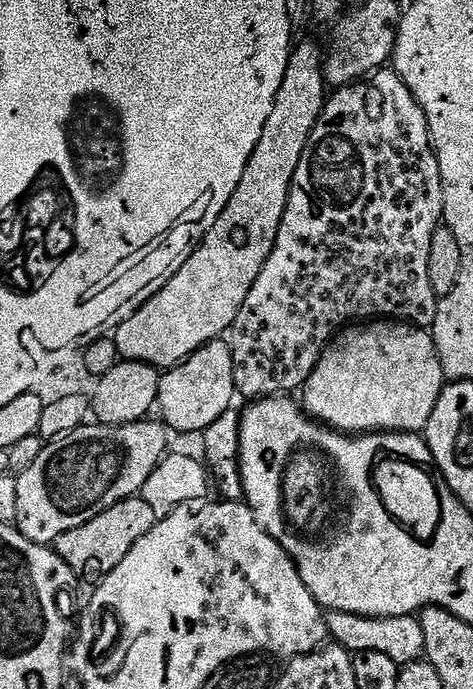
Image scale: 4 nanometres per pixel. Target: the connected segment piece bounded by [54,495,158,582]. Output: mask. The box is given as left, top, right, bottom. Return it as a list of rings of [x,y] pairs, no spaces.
[[[139,495],[131,496],[129,500],[120,500],[114,506],[110,506],[102,514],[98,514],[90,522],[78,526],[74,530],[66,530],[56,540],[55,552],[64,559],[66,566],[75,572],[77,577],[93,582],[99,582],[130,554],[134,542],[142,538],[154,527],[158,517],[154,510],[150,510],[150,505]]]

